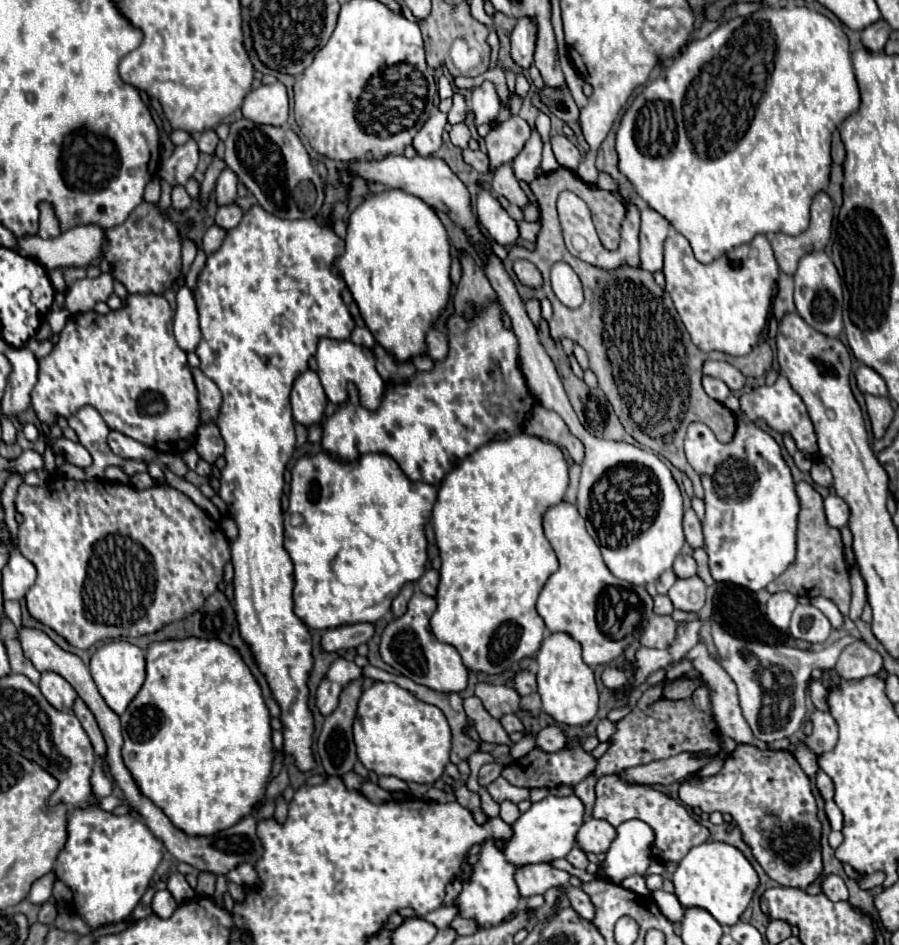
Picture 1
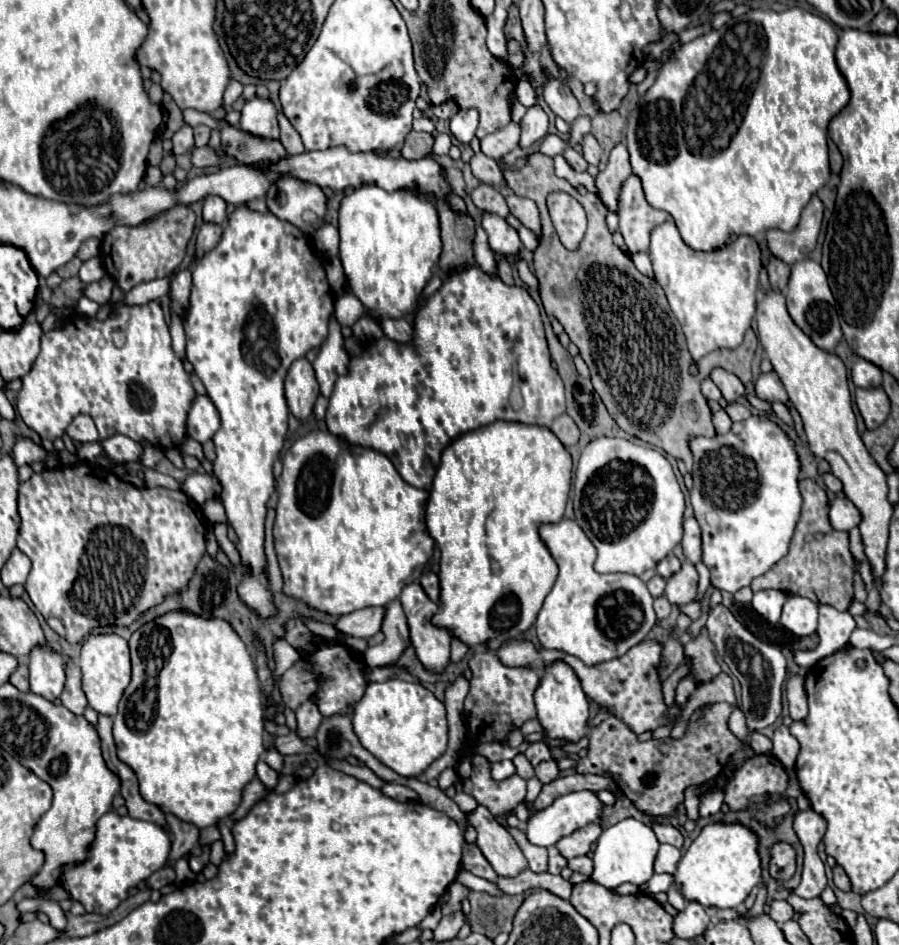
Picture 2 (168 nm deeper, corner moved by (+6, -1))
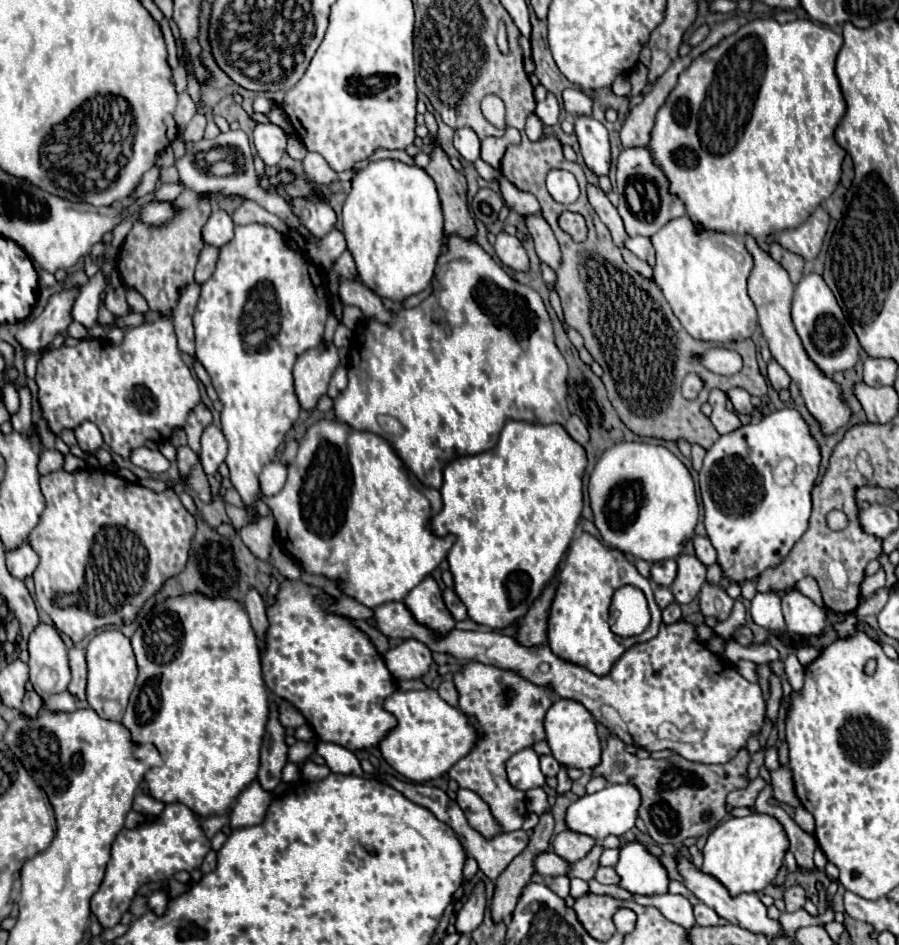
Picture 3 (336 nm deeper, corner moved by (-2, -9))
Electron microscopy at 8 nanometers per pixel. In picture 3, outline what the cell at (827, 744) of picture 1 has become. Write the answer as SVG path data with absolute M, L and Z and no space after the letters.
M795 654L787 656L787 660L785 660L785 672L787 672L787 680L789 680L793 692L799 692L803 688L803 682L805 682L805 668L799 664L799 660L797 660Z

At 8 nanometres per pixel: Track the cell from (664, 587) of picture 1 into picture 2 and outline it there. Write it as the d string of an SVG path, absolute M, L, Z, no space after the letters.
M653 576L649 582L647 582L647 588L649 588L649 592L651 592L651 596L653 598L659 598L659 596L663 596L663 590L665 590L665 580L661 578L661 576Z

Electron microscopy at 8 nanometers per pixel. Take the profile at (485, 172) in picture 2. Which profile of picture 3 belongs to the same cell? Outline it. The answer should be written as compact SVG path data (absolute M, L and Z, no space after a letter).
M499 174L497 178L499 182L499 188L501 188L501 194L503 194L503 200L505 204L517 212L519 216L529 216L529 214L541 214L541 208L539 208L539 202L533 194L529 192L521 192L517 186L513 186L503 174Z

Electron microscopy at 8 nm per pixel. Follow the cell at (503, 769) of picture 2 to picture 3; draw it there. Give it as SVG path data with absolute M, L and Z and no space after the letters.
M523 748L509 758L507 776L511 786L517 790L537 788L537 784L545 786L545 776L539 770L539 756L533 748Z

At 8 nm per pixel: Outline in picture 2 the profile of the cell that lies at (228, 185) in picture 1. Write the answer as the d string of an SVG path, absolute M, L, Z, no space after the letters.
M207 196L203 202L203 222L223 224L225 218L227 218L225 200L221 200L219 196Z

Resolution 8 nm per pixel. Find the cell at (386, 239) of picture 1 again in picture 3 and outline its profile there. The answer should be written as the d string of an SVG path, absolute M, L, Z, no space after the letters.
M399 160L369 162L351 180L351 192L343 204L343 234L347 250L355 258L359 280L377 296L401 304L405 298L423 292L431 286L443 246L443 212L433 180L423 168L409 166Z

